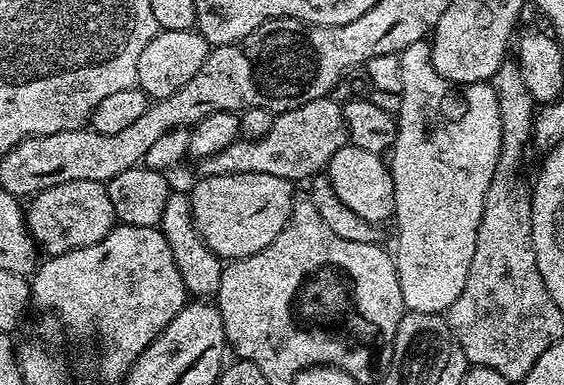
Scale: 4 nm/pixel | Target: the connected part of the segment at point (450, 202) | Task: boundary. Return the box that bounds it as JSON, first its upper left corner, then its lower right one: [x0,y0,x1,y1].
[390,39,502,314]

